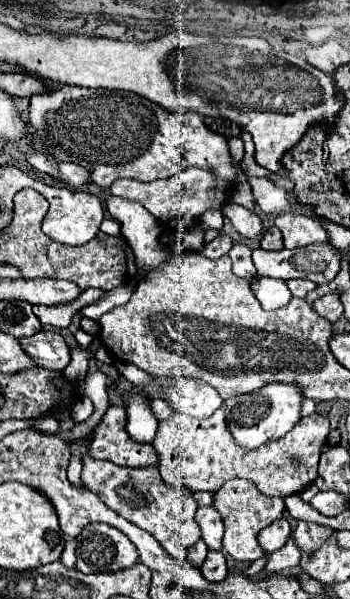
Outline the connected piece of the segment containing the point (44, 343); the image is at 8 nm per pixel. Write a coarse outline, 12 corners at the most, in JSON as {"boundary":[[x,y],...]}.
{"boundary":[[55,331],[23,337],[21,347],[43,369],[71,363],[65,339]]}

